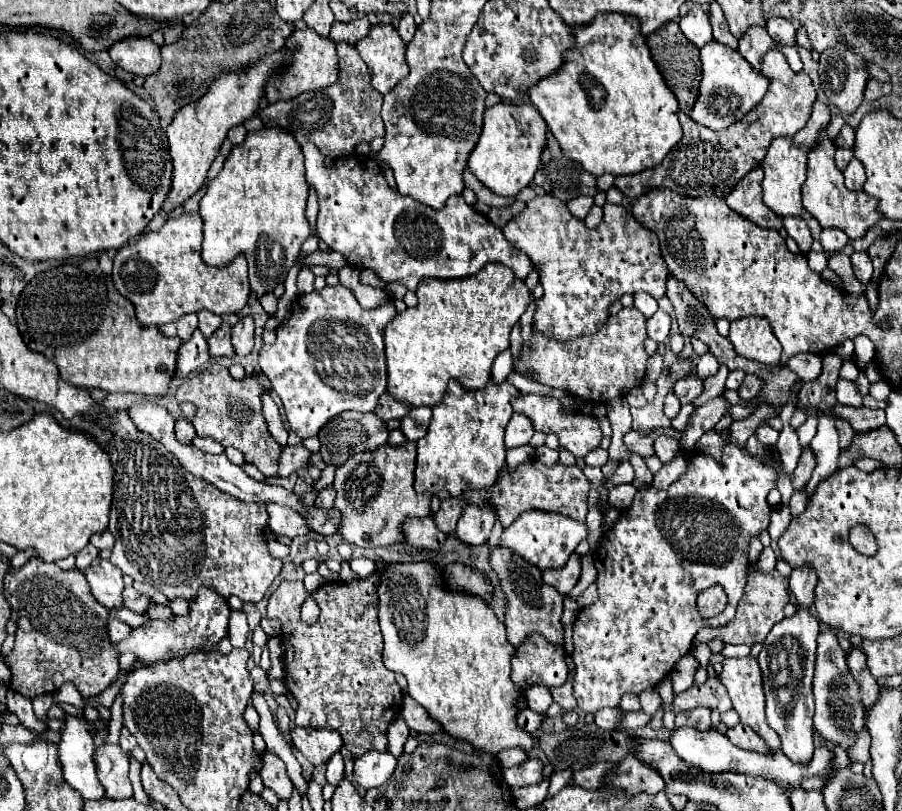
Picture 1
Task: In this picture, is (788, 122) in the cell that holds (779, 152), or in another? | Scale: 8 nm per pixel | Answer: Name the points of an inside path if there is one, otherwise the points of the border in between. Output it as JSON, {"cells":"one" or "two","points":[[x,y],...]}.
{"cells":"two","points":[[761,166],[770,148],[770,143],[774,139],[796,135],[798,131],[801,131],[806,126],[816,100]]}

